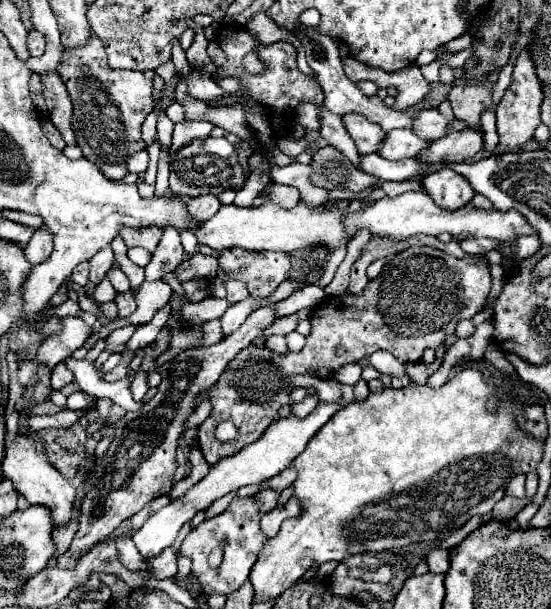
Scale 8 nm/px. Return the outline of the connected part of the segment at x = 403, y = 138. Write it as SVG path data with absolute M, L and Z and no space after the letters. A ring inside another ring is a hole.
M409 128L407 130L393 130L387 134L385 144L381 144L379 154L385 156L387 160L403 160L403 158L417 156L427 146L431 146L431 142L417 138Z

